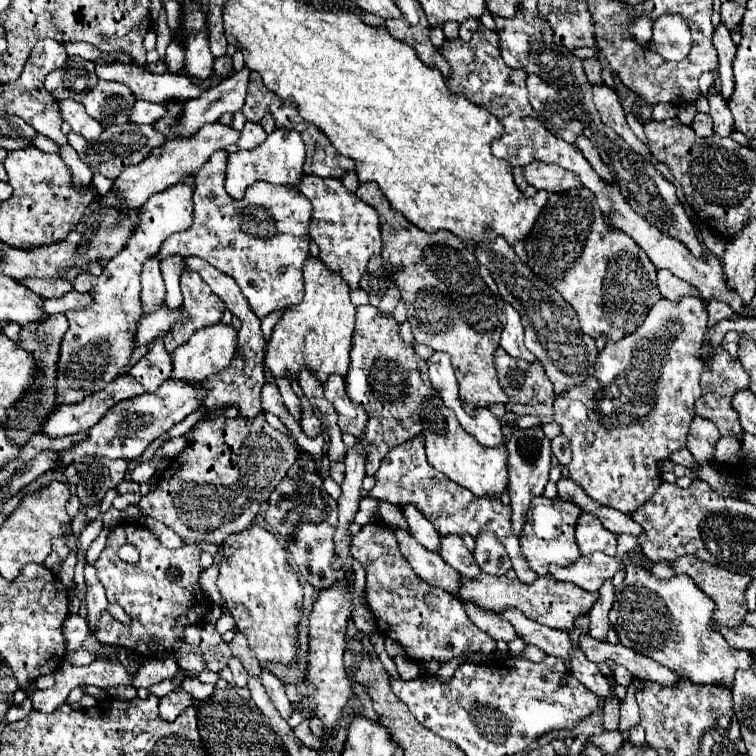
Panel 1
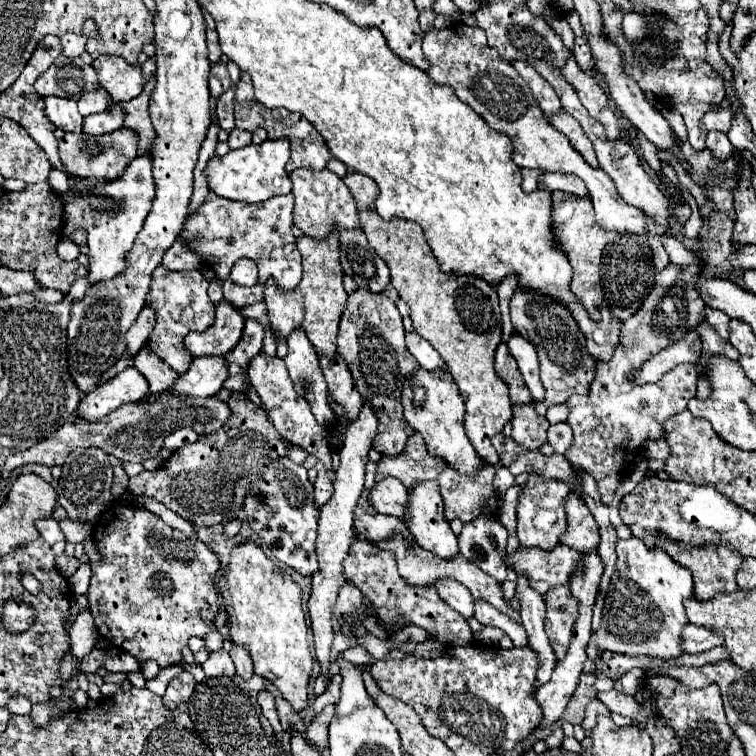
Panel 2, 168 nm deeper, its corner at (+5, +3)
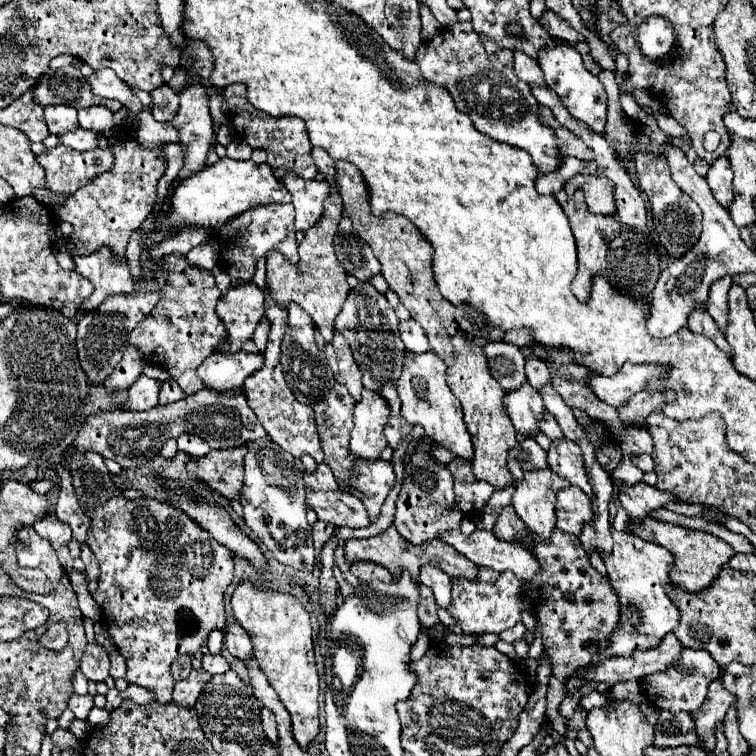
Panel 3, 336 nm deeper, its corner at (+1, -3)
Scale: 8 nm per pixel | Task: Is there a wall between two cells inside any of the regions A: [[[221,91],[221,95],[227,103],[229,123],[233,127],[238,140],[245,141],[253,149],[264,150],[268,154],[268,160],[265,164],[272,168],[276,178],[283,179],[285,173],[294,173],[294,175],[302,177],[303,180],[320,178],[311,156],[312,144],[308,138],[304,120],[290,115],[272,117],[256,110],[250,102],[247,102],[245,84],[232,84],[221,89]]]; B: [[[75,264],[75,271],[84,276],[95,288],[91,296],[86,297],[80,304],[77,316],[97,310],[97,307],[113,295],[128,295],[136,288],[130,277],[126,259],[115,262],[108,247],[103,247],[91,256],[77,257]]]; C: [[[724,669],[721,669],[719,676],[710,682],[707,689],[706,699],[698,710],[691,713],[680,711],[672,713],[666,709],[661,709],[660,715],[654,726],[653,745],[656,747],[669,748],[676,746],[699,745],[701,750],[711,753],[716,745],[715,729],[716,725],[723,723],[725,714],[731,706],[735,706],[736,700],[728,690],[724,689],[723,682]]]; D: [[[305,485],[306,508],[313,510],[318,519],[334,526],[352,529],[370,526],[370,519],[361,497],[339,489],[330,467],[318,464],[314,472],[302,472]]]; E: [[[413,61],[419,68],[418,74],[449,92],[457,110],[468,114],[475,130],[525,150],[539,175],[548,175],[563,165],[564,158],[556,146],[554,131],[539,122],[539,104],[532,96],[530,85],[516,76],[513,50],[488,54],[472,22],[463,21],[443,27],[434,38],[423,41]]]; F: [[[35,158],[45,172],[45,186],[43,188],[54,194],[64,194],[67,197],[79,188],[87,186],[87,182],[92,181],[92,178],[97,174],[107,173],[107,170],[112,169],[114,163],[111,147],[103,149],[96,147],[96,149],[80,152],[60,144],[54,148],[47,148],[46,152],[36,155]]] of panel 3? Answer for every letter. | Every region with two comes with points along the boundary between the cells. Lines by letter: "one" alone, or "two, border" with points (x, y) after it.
A: one
B: one
C: two, border (691, 712), (695, 728), (699, 744)
D: one
E: one
F: one

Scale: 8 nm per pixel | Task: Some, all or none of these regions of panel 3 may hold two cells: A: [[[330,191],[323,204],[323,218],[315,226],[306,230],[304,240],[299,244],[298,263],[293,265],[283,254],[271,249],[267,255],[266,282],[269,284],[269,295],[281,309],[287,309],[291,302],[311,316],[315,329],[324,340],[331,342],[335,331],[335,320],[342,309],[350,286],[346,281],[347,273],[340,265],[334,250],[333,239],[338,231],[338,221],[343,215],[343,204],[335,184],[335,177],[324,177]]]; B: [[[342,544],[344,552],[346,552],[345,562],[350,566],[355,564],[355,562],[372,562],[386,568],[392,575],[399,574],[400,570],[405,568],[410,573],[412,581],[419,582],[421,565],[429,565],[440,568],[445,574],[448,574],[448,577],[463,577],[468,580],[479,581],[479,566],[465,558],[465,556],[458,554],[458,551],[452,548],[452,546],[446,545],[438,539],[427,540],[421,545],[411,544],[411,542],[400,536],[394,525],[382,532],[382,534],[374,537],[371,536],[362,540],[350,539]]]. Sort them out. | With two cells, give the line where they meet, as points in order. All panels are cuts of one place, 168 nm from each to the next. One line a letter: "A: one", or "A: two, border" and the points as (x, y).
A: one
B: one

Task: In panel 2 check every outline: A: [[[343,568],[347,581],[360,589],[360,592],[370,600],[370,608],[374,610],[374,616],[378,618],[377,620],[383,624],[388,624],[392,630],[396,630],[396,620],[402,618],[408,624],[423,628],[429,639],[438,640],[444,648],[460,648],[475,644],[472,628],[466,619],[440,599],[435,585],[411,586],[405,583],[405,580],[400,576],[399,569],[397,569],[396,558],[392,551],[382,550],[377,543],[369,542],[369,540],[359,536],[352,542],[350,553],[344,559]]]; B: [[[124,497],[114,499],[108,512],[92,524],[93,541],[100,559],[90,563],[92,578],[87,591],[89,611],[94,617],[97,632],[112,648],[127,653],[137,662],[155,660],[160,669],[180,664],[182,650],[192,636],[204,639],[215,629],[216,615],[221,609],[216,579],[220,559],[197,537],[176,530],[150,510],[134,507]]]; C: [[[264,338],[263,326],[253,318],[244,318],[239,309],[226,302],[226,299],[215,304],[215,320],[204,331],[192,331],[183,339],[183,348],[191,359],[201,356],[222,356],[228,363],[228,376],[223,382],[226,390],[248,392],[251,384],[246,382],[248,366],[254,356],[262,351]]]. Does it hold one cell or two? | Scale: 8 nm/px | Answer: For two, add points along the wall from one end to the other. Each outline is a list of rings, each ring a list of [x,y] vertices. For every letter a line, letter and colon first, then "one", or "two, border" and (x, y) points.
A: one
B: one
C: two, border (245, 318), (239, 339), (222, 356)

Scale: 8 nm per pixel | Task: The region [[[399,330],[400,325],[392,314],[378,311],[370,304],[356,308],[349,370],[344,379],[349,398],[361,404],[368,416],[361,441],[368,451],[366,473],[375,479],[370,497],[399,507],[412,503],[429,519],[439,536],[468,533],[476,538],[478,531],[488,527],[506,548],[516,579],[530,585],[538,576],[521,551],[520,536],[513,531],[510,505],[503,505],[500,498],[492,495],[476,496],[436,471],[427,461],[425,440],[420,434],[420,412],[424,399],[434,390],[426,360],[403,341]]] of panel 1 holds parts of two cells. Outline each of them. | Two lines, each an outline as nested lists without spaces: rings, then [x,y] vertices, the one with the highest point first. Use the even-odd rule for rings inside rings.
[[[370,304],[356,308],[349,370],[344,379],[349,398],[361,404],[368,416],[361,441],[368,451],[366,473],[369,476],[377,473],[389,451],[420,435],[422,403],[434,391],[426,360],[403,341],[399,330],[400,325],[392,314],[378,311]]]
[[[421,434],[409,439],[394,447],[388,455],[382,459],[377,473],[374,475],[375,487],[370,491],[370,497],[374,500],[385,500],[385,502],[398,505],[412,503],[417,510],[432,523],[433,527],[439,532],[439,536],[454,534],[463,536],[469,534],[476,538],[478,531],[488,527],[495,532],[495,536],[500,539],[500,543],[506,548],[512,569],[515,570],[517,578],[526,585],[530,585],[537,578],[537,573],[531,569],[529,562],[521,551],[520,536],[513,531],[510,505],[503,505],[500,498],[492,495],[480,497],[473,494],[469,489],[461,487],[458,483],[451,481],[447,476],[436,471],[427,461],[425,454],[425,440]]]

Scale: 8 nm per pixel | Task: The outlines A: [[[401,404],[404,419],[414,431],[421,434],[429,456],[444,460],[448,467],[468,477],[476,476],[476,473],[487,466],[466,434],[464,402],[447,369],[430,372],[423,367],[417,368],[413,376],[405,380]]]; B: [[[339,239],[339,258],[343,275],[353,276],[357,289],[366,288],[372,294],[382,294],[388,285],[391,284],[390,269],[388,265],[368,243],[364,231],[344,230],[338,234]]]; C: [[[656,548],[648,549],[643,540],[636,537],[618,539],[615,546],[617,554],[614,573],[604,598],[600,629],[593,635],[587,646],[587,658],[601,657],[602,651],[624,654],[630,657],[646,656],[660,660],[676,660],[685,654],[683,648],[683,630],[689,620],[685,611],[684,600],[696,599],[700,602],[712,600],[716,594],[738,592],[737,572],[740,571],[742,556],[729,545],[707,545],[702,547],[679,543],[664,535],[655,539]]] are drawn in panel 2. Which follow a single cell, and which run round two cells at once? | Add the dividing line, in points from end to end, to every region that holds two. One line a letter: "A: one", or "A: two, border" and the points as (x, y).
A: one
B: one
C: two, border (656, 547), (662, 549), (691, 574), (692, 590), (696, 598)

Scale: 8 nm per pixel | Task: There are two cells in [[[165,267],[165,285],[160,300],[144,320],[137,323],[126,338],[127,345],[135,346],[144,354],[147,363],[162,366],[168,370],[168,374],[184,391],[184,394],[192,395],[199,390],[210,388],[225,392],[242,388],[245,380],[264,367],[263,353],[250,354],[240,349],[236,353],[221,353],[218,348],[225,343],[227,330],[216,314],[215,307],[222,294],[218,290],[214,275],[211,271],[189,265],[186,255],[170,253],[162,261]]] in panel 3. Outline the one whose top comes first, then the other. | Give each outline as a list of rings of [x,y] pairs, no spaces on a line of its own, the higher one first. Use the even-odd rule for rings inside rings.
[[[170,253],[162,263],[166,275],[160,300],[152,313],[129,332],[126,341],[127,345],[135,346],[144,354],[147,363],[166,368],[184,394],[192,395],[207,388],[197,376],[197,368],[207,356],[215,354],[228,336],[215,310],[222,294],[213,273],[189,265],[186,255]]]
[[[240,349],[236,353],[221,353],[207,356],[197,368],[197,376],[207,388],[225,392],[242,388],[245,380],[264,367],[263,353],[250,354]]]

